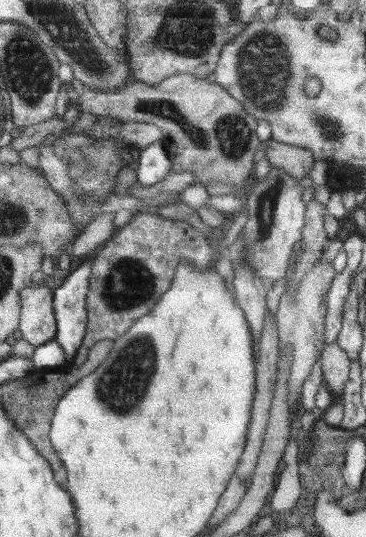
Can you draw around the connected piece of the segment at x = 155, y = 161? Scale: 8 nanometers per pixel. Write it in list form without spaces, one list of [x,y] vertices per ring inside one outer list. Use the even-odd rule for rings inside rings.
[[[158,140],[140,151],[137,168],[138,182],[150,187],[159,184],[173,170],[172,158],[163,140]]]

